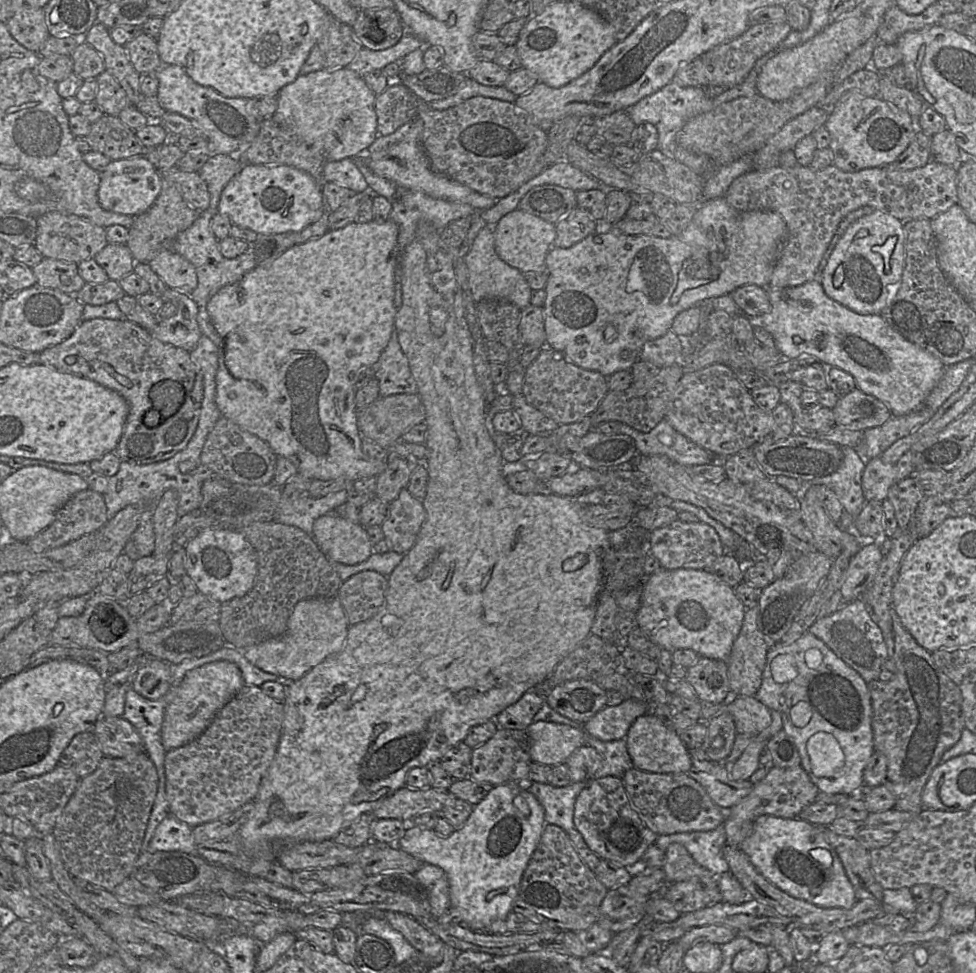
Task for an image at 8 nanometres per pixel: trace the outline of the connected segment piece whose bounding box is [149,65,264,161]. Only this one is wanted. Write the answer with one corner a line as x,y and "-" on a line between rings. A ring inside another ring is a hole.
163,65
157,71
149,72
149,73
155,73
159,81
156,97
159,102
159,105
165,110
165,112
177,113
188,118
193,124
195,124
197,127
199,127
202,130
204,138
206,138
211,145
211,151
214,151
215,153
228,154
233,159
236,159
239,161
240,152
245,151
249,147
249,145
251,144
251,142
253,141
253,139
255,138
255,136
257,135
259,131
260,123
262,119
264,119
256,114
256,109
252,107
252,101
247,101
247,99
245,98
228,98
221,95
220,93
218,93
216,90
214,90
211,87
199,85
196,82
194,82
181,67
177,65

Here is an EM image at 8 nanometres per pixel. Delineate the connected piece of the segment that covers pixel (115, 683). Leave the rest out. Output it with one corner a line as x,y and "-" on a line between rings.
141,655
131,666
114,672
106,679
102,716
121,717
124,714
126,693
133,688
137,671
150,659
153,657

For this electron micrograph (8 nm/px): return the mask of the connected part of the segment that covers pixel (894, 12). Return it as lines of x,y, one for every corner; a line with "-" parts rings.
937,2
918,15
907,14
894,5
885,13
877,30
877,36
882,43
896,44
904,33
938,24
942,16
943,12

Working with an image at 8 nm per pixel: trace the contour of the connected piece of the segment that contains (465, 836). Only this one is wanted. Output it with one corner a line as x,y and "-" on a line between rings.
502,784
493,786
487,796
473,807
465,824
449,836
440,836
433,829
408,823
397,846
422,864
432,864
443,869
449,882
451,907
462,912
462,923
459,925
485,933
493,921
505,919
512,911
521,878
540,841
544,826
544,809
536,797
515,784

